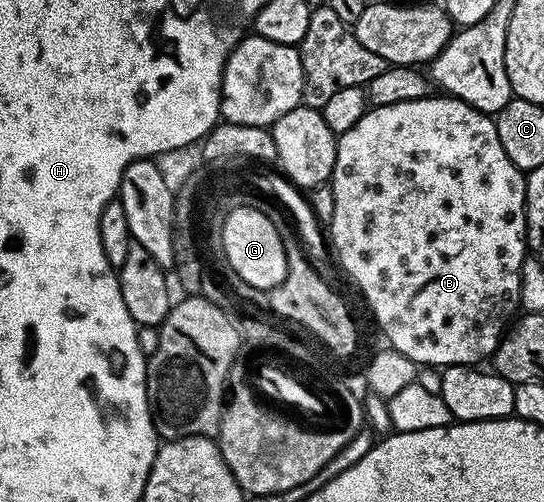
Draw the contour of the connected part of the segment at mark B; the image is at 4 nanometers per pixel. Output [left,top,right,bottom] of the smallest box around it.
[327,96,527,368]

